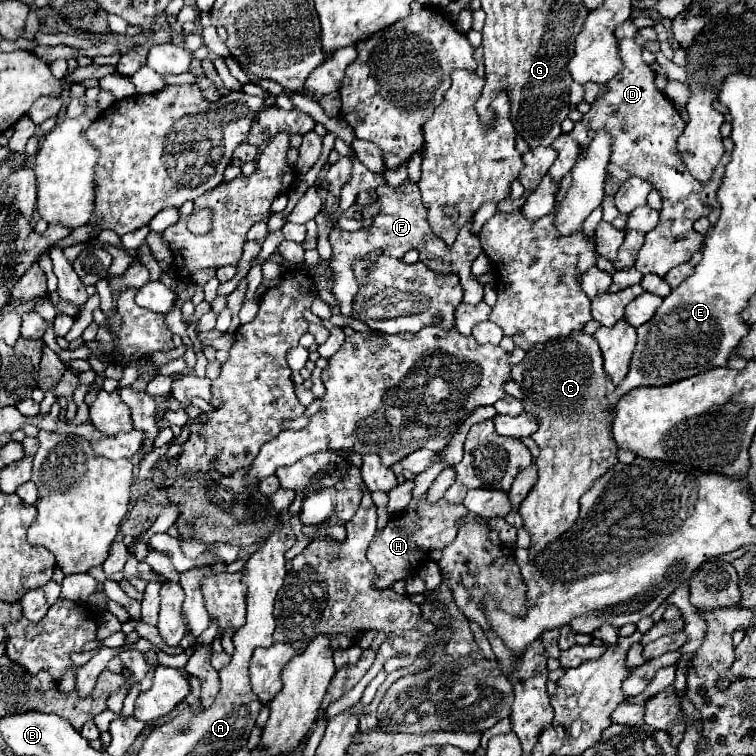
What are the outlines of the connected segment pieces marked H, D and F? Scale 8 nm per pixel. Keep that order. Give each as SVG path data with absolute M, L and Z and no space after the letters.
M422 495L420 499L412 497L404 513L392 519L384 529L376 531L374 539L370 541L368 561L374 565L376 577L378 577L378 579L372 579L374 587L378 587L380 591L390 589L394 581L404 581L412 571L416 571L434 547L450 545L456 539L456 531L458 531L456 519L464 513L466 513L464 505L452 505L452 503L446 503L444 499L430 503L428 495Z
M620 39L618 47L624 65L622 71L606 83L606 91L598 95L590 111L578 123L574 123L570 135L574 141L578 141L582 149L588 147L594 131L598 129L606 129L612 135L612 155L606 169L606 195L614 195L618 187L626 181L626 175L636 175L652 183L660 191L660 221L652 231L646 233L646 243L638 251L634 267L644 275L656 273L658 277L664 277L672 267L688 261L694 251L700 251L704 235L696 233L692 229L692 223L698 217L708 215L714 207L718 207L716 189L722 183L728 159L724 157L718 163L710 183L700 183L686 171L676 149L676 139L684 131L686 122L678 115L674 103L662 91L656 89L656 73L642 61L642 47L634 39Z
M406 179L398 187L382 185L376 189L376 195L380 203L380 213L372 217L372 223L368 227L362 227L360 231L340 231L340 229L330 231L332 257L328 259L328 267L332 269L332 293L340 305L340 313L350 315L352 299L358 291L358 285L354 285L352 265L360 259L368 259L372 251L382 251L386 257L404 257L408 249L416 249L420 253L422 263L426 263L430 269L444 271L444 273L456 273L464 289L464 301L478 303L482 299L482 285L472 275L470 265L482 253L482 247L480 247L478 235L472 233L472 221L460 229L454 245L446 245L438 235L434 235L426 219L428 209L424 207L420 199L418 183L412 183L410 179Z

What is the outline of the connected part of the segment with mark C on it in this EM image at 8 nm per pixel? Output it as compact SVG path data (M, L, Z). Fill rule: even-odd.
M574 333L574 343L570 343L568 336L566 341L559 339L532 347L526 353L526 357L518 365L514 365L512 379L524 391L524 399L522 399L524 409L530 415L534 415L540 425L540 429L532 435L532 439L540 449L540 455L534 459L534 465L538 469L538 479L530 489L528 497L524 499L524 503L520 505L518 513L524 519L524 527L532 535L532 545L530 545L532 551L542 551L550 541L558 539L570 527L570 523L574 523L574 519L578 517L578 499L590 489L590 483L602 477L610 469L610 465L618 463L616 443L610 433L610 421L614 419L614 411L610 411L606 419L598 419L598 411L602 411L602 403L606 403L606 395L614 389L614 385L604 371L602 353L596 339L586 333Z

